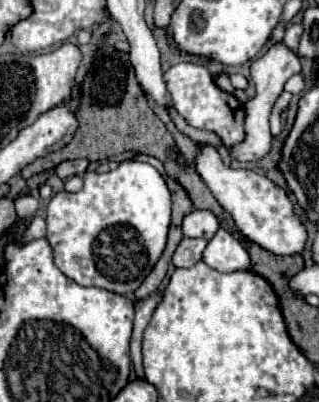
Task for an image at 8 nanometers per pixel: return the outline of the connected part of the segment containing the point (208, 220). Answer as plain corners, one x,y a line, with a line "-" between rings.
192,210
182,220
182,232
186,238
210,240
218,230
218,220
210,210

